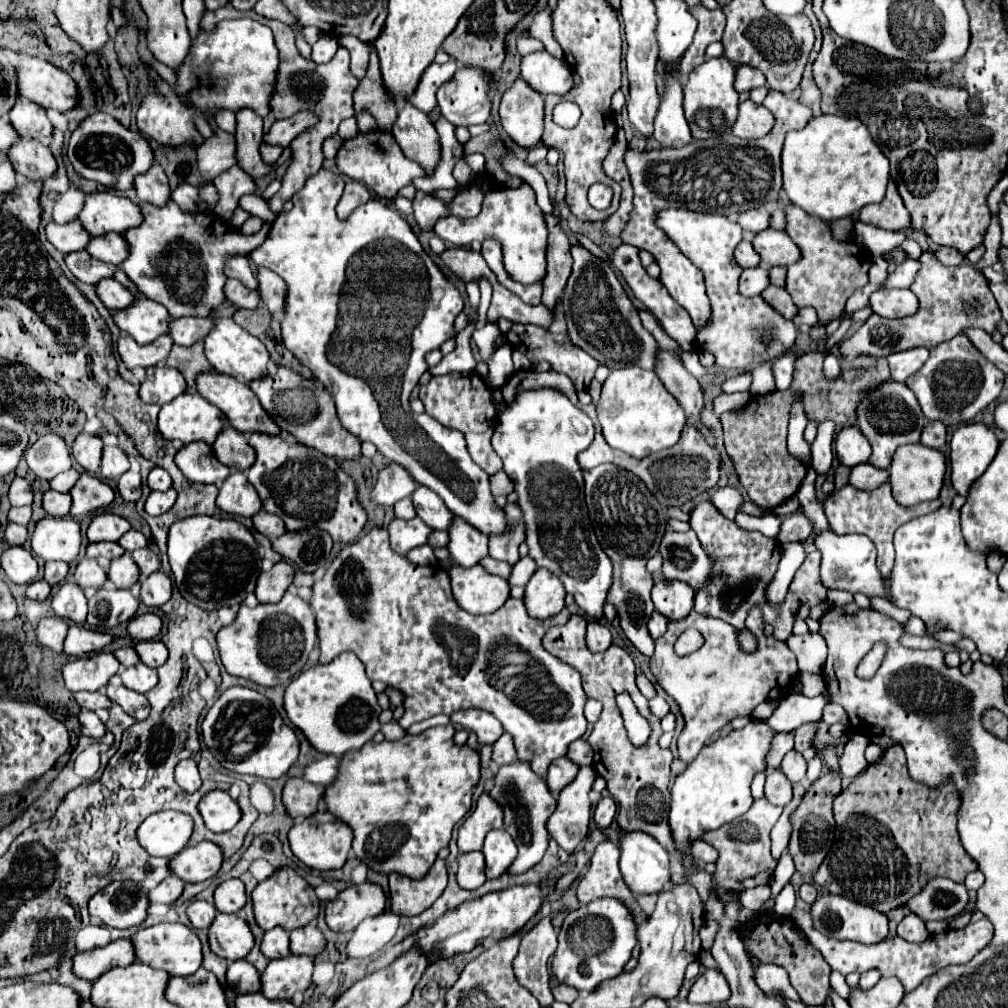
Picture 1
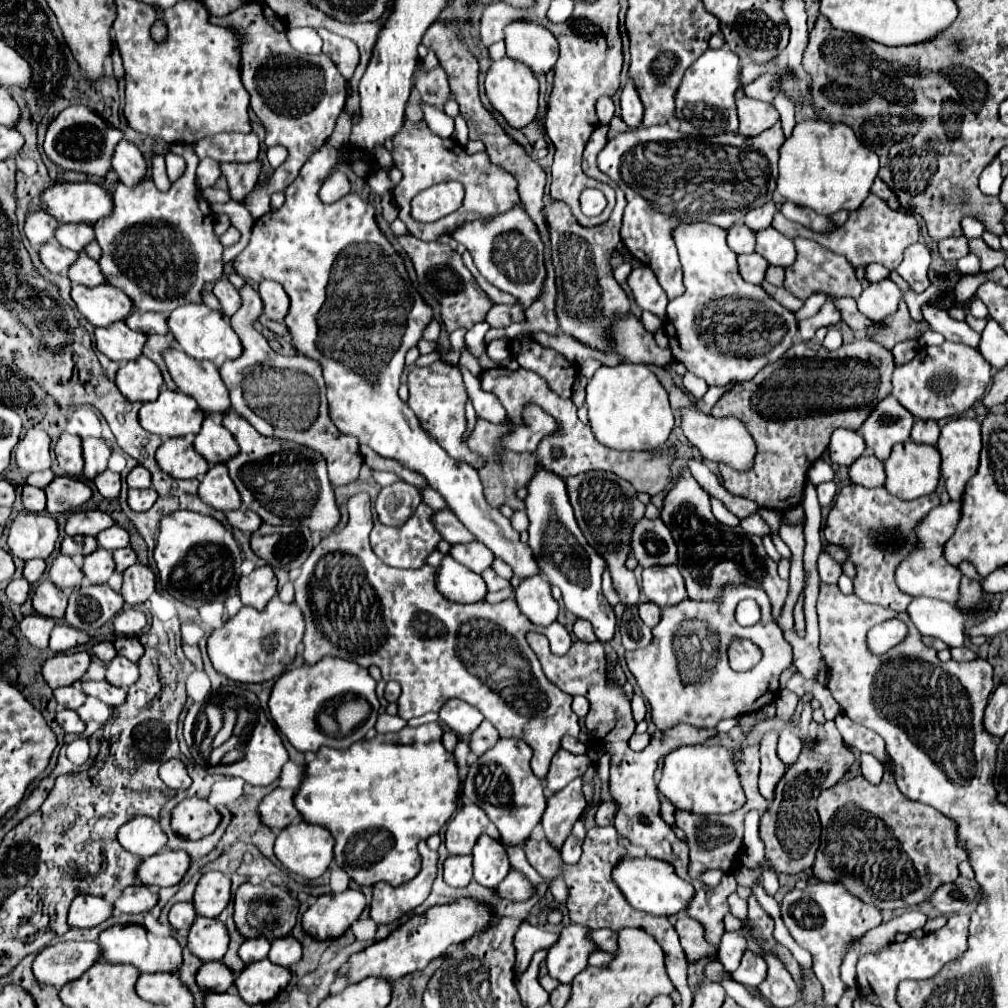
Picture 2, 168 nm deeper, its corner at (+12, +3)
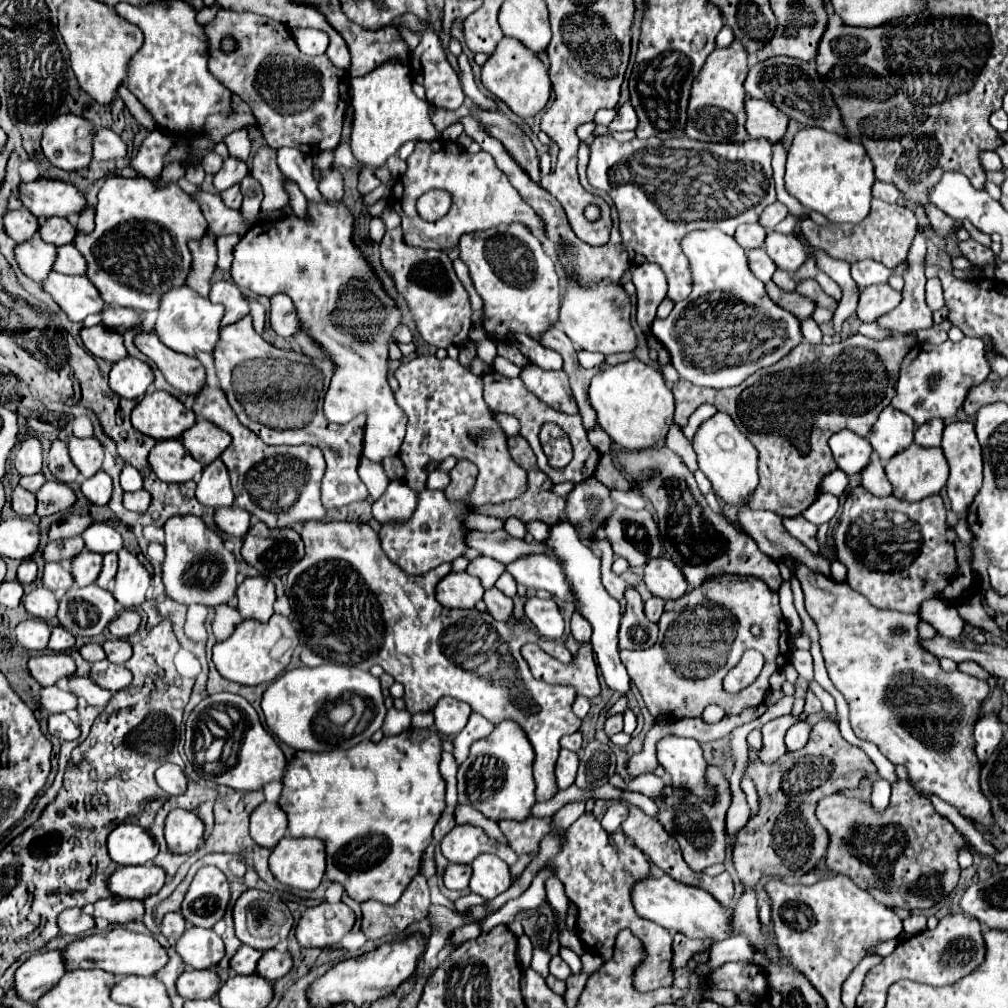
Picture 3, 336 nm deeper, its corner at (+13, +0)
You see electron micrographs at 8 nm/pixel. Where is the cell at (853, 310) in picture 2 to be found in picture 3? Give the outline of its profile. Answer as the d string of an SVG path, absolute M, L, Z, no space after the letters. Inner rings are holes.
M811 280L799 282L799 284L797 284L797 292L803 294L803 296L807 296L807 298L811 298L817 306L823 306L823 308L827 308L827 310L831 310L831 312L837 310L837 300L831 298L831 296L827 296L827 294L821 290L821 286L817 286L817 282L811 282Z

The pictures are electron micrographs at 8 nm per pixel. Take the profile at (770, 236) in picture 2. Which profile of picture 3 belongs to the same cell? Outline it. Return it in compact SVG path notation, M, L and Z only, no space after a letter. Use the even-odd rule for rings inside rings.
M777 230L767 232L763 248L775 266L789 274L795 272L807 258L807 248L793 234L781 234Z

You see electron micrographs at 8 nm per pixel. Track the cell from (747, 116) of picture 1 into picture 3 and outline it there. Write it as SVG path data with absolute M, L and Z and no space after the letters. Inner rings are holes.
M745 100L745 114L747 114L745 128L751 138L765 136L771 142L783 138L787 130L787 116L781 114L781 110L777 110L771 102Z

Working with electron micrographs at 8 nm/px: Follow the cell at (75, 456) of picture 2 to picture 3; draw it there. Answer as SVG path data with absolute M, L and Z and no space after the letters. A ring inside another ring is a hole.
M55 440L55 442L51 444L47 464L49 464L51 474L53 474L59 482L71 484L71 482L79 480L79 470L77 470L77 466L71 462L71 456L69 456L67 442L65 442L65 440Z

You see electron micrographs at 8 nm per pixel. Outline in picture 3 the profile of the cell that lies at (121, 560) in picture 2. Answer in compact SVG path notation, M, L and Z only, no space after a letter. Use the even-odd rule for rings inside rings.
M109 552L109 554L103 556L103 570L101 570L99 578L97 578L97 584L99 584L101 588L107 588L109 580L115 578L115 574L117 574L117 566L119 566L119 558L117 558L115 552Z

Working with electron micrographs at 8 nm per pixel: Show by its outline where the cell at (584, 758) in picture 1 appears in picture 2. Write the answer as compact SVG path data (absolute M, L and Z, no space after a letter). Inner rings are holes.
M564 737L562 739L562 747L566 751L570 751L570 753L576 753L576 755L588 751L588 745L586 745L586 741L582 737Z

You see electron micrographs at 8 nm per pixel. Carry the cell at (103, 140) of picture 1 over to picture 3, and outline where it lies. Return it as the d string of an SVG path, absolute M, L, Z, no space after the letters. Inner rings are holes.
M63 114L45 128L41 148L55 168L81 170L93 160L95 134L97 128L89 120L77 114Z

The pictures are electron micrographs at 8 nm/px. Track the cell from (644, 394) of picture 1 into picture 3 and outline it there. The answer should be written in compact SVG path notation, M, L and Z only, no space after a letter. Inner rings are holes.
M629 360L629 362L605 368L599 374L595 374L591 380L591 386L589 386L589 400L597 414L597 424L611 436L611 440L617 446L621 446L625 450L645 450L645 448L659 444L661 440L665 440L669 426L673 422L675 400L673 400L671 390L665 386L661 374L657 370L653 370L651 366L643 364L641 360Z

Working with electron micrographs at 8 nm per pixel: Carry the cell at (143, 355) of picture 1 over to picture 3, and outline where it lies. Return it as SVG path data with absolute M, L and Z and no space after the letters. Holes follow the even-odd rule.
M97 324L97 326L91 326L91 328L83 328L81 330L81 340L85 344L85 348L93 354L93 356L99 356L103 360L109 360L109 362L117 362L117 360L123 360L127 358L127 348L123 344L123 336L109 330L107 326L103 324Z

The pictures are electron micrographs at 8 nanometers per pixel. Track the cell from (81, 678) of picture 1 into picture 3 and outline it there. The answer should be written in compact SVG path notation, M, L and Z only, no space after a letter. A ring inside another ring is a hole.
M65 652L35 656L29 660L29 672L41 686L53 686L59 678L73 676L75 670L75 660Z

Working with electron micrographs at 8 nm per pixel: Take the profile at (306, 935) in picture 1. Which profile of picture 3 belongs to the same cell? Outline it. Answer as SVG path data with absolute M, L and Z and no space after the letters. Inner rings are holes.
M273 948L273 950L263 952L261 962L257 964L257 974L275 982L275 980L283 978L291 968L293 968L293 956L289 952L281 952L281 950Z

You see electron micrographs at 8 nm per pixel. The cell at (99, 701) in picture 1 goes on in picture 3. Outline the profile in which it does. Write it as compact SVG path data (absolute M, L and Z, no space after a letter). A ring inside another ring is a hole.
M49 686L41 690L41 704L49 714L67 712L77 708L77 696L73 692L63 692L57 686Z

